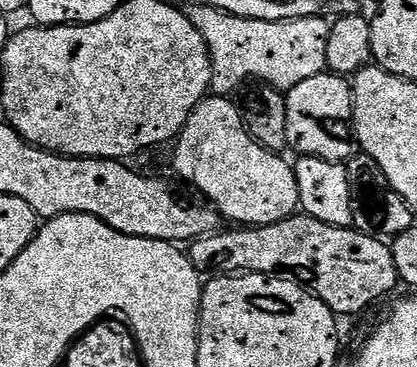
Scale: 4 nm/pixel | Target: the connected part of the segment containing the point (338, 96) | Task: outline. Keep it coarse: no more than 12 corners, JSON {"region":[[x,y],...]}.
{"region":[[327,70],[286,92],[286,144],[351,161],[352,86]]}

